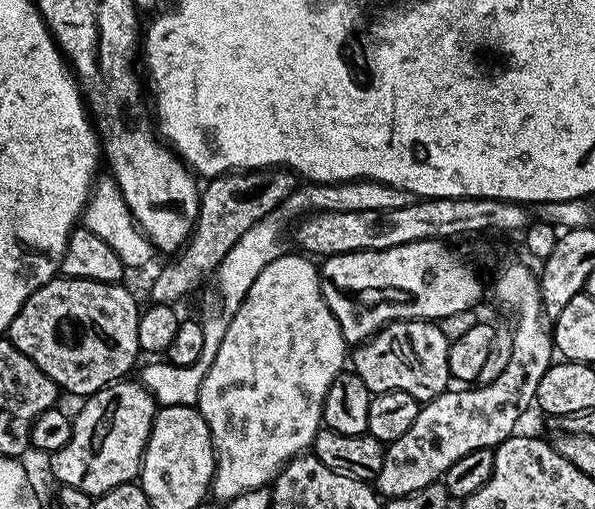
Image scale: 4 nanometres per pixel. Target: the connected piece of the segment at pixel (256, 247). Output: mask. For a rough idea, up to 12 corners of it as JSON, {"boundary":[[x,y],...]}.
{"boundary":[[382,182],[301,184],[247,228],[215,271],[221,310],[203,318],[208,368],[251,284],[282,257],[285,225],[316,211],[403,208]]}

